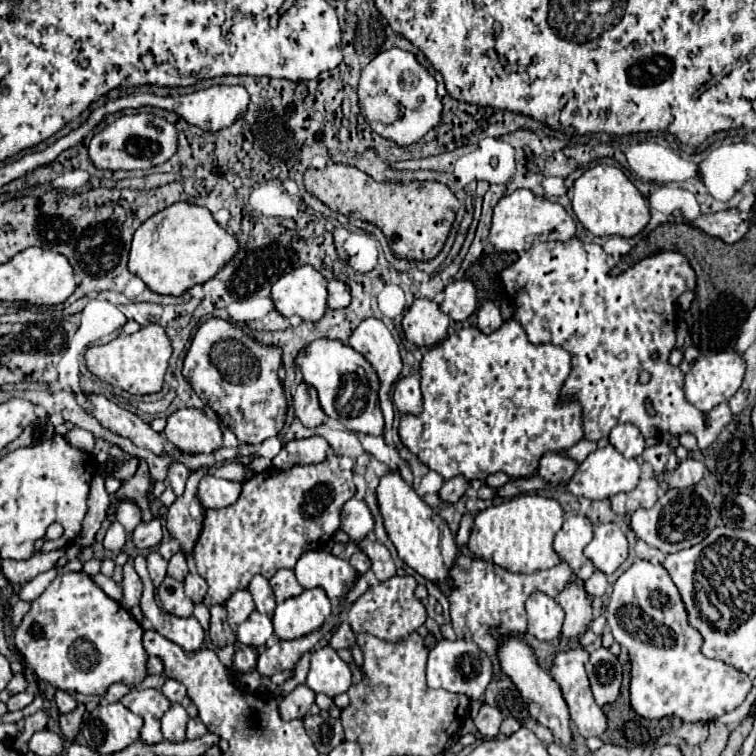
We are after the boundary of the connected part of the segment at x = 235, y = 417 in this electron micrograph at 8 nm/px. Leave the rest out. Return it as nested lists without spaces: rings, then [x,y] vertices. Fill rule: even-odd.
[[[209,319],[193,335],[183,361],[183,377],[203,403],[221,419],[229,419],[229,429],[241,443],[259,445],[275,437],[285,425],[287,401],[277,377],[279,367],[281,351],[277,351],[277,347],[261,347],[261,343],[245,335],[241,327],[231,321]]]

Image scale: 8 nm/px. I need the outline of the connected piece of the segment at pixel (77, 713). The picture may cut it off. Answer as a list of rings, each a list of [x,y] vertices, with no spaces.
[[[79,703],[71,713],[61,715],[59,727],[61,727],[61,731],[63,731],[63,735],[65,735],[67,739],[75,739],[75,737],[77,737],[79,727],[81,727],[81,721],[83,721],[83,713],[85,713],[85,705]]]

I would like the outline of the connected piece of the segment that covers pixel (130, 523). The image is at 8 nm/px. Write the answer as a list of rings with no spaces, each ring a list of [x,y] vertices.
[[[121,503],[117,507],[117,521],[125,527],[125,533],[131,535],[133,529],[141,523],[141,513],[139,513],[139,507],[135,503]]]

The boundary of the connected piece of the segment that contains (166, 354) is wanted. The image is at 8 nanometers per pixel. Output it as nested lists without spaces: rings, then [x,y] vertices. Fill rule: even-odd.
[[[151,323],[147,327],[141,327],[133,335],[121,333],[107,345],[89,347],[85,353],[85,365],[95,377],[105,383],[111,383],[113,387],[121,387],[123,391],[129,391],[133,395],[147,395],[157,393],[161,389],[171,351],[171,341],[165,335],[163,327]]]

